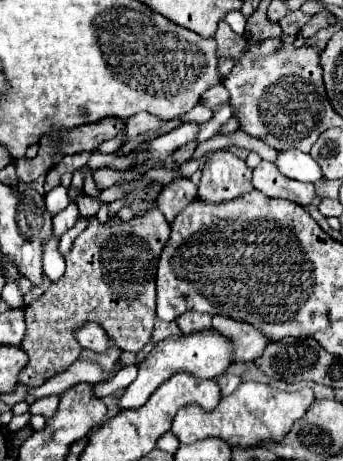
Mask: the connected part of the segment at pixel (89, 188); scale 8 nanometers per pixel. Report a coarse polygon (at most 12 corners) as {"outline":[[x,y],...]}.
{"outline":[[85,168],[83,172],[84,193],[99,197],[91,172]]}

